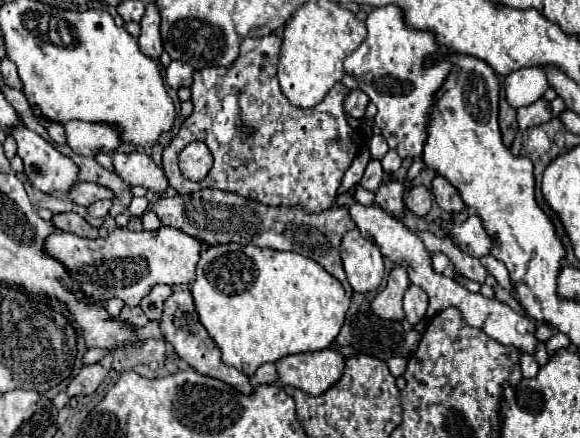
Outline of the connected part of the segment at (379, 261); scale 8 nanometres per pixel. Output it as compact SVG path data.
M358 230L344 234L340 258L354 292L368 292L380 286L384 276L384 258L372 242L360 236Z

